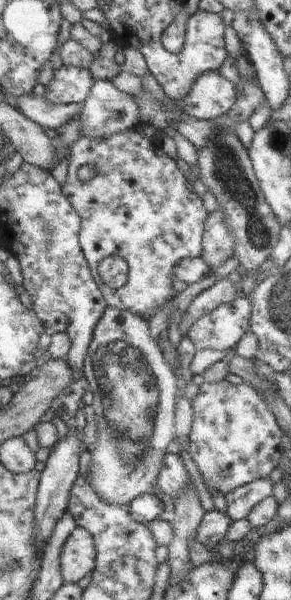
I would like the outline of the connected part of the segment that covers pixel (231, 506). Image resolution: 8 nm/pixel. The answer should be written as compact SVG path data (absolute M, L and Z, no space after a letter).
M268 478L253 481L225 495L227 513L233 521L236 519L242 521L242 519L247 519L252 509L261 501L274 495L272 481Z

